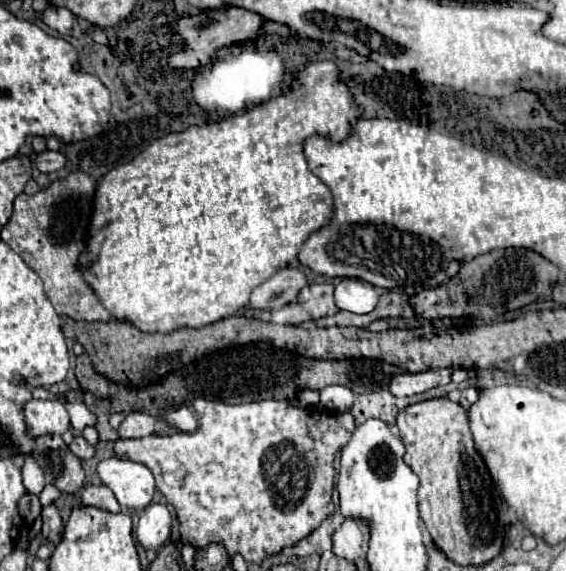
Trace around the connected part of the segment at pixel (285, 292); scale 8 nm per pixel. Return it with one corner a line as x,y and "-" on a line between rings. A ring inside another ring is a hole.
295,267
279,269
271,279
255,287
247,307
259,311
277,311
279,307
285,307
287,303
295,301
305,285
307,279
299,269

